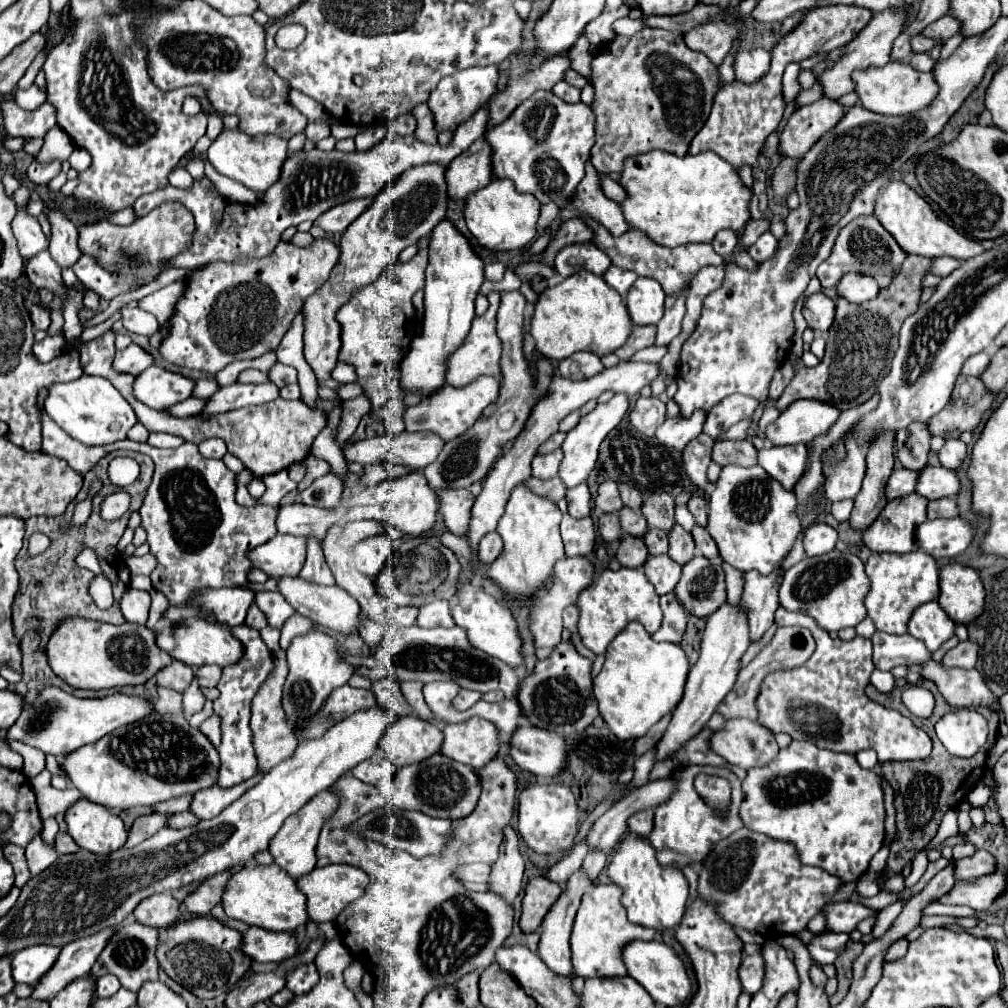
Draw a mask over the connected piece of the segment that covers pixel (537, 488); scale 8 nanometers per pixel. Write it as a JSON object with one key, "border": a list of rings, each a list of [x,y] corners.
{"border":[[[527,478],[523,482],[533,494],[543,496],[551,502],[557,502],[561,498],[565,498],[565,486],[561,486],[559,478],[551,478],[551,480],[537,480],[537,478]]]}

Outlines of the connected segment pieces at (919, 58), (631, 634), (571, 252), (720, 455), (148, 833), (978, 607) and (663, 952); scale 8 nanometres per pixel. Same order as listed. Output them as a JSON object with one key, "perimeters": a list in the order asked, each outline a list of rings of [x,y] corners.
{"perimeters":[[[[913,54],[911,56],[911,66],[919,72],[931,72],[933,60],[929,58],[929,54]]],[[[631,622],[611,644],[605,654],[605,666],[593,680],[593,692],[609,730],[619,740],[641,738],[665,714],[671,714],[683,698],[687,672],[691,664],[681,646],[655,642],[641,624]]],[[[593,242],[569,244],[569,246],[561,248],[555,256],[555,270],[563,278],[567,278],[575,272],[581,272],[581,270],[589,270],[589,272],[601,276],[609,266],[611,266],[609,256],[603,250],[599,250]]],[[[723,440],[723,442],[715,442],[711,458],[719,466],[727,466],[727,464],[755,466],[757,450],[749,440]]],[[[149,812],[149,814],[137,816],[131,830],[129,830],[129,838],[127,838],[123,848],[133,848],[133,846],[141,844],[143,840],[151,838],[157,830],[167,828],[169,818],[171,818],[171,814],[163,814],[163,812]]],[[[957,562],[941,566],[939,588],[941,594],[937,602],[949,618],[961,624],[969,624],[979,618],[985,606],[985,588],[977,570]]],[[[635,940],[635,942],[629,942],[629,946],[623,948],[621,958],[623,958],[623,964],[627,968],[627,974],[633,980],[641,982],[641,986],[651,994],[651,998],[657,1004],[675,1006],[691,994],[691,980],[685,972],[685,966],[683,966],[681,958],[673,952],[673,948],[669,948],[667,944],[663,944],[659,940],[649,940],[649,942]]]]}

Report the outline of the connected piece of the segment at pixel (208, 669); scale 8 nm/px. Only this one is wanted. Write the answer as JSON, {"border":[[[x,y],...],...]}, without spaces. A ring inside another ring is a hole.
{"border":[[[205,664],[205,666],[197,666],[195,668],[195,678],[197,678],[199,686],[213,688],[217,684],[219,676],[221,676],[221,666],[213,666],[213,664],[209,666],[209,664]]]}

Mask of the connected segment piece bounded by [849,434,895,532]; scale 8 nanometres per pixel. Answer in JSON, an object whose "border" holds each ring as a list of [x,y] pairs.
{"border":[[[881,434],[873,440],[867,454],[867,474],[863,480],[863,488],[855,498],[855,506],[849,518],[853,530],[865,532],[881,514],[887,504],[885,486],[893,472],[893,440],[895,434]]]}

